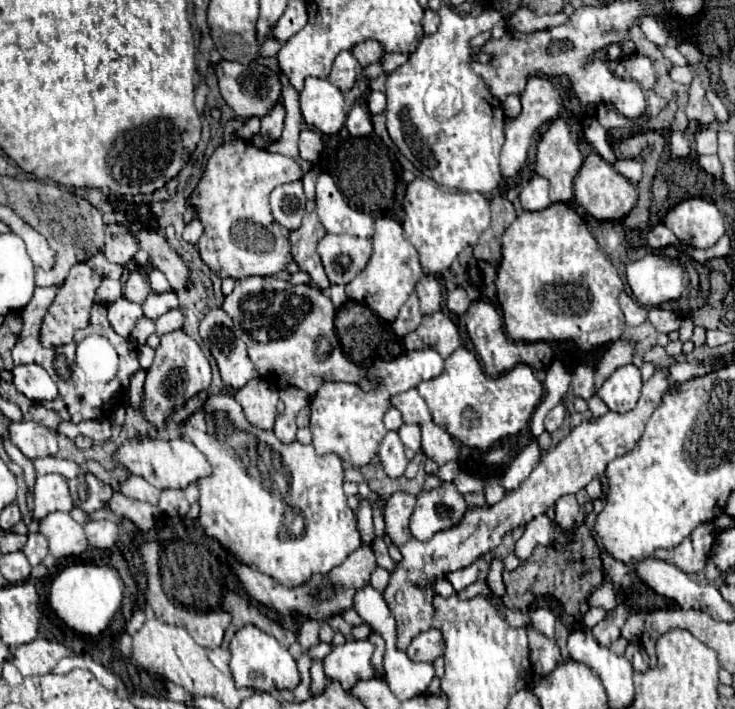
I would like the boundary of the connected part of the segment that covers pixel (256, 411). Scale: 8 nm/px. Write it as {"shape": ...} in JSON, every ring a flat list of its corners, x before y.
{"shape":[[256,378,248,382,242,390,238,390,236,400,244,408,246,418,262,430,272,430,276,420,276,404,278,404,278,390,270,386,266,380]]}

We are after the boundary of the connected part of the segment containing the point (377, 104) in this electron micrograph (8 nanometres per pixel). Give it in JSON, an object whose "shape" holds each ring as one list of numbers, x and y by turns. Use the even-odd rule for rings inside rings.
{"shape":[[372,92,370,98,368,98,368,108,370,108,370,114,384,112,384,108,386,108,386,96,382,92]]}

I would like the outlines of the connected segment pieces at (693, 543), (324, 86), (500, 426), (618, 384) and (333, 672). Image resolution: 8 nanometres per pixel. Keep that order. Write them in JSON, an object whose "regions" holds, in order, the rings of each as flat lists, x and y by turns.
{"regions":[[[712,521,702,523,682,544,670,550,656,550,654,556,658,560,678,566,680,570,688,574,699,573,706,565,709,551,716,541,717,534]],[[306,78,300,108,304,122,322,134,336,134,346,122,344,96,328,80]],[[460,346,452,356,446,358,442,376,422,382,418,392,428,402,434,422,440,424,448,434,458,438,464,446,488,450,498,438,520,432,528,424,532,412,544,396,544,384,526,364,518,364,510,372,492,378,484,374,476,356]],[[626,364,604,382,604,386,598,390,598,396,608,404,610,410,622,414,636,406,640,398,640,388,640,370,634,364]],[[348,640,342,646,334,646,324,658,324,672,330,680,338,680,344,690,350,690,358,680,370,680,376,676,370,662,374,644,368,640]]]}

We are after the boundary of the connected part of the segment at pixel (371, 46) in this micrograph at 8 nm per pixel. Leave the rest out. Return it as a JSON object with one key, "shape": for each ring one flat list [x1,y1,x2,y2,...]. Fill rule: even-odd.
{"shape":[[364,40,362,44,354,44,352,52,354,52,354,56,358,58,358,62,360,62,362,66,380,62,380,58,384,56,384,48,382,48,382,44,378,44,376,40]]}

